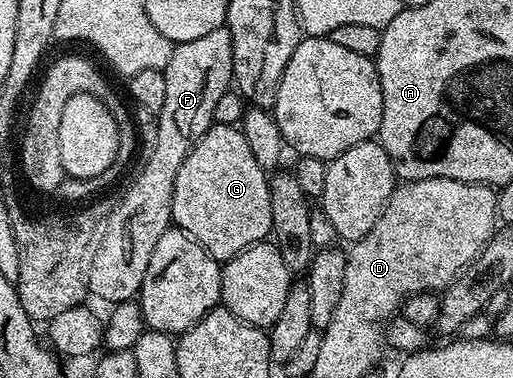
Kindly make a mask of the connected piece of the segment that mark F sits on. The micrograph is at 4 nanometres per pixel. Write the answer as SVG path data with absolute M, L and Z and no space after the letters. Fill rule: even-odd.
M225 26L218 27L204 37L177 44L164 74L164 109L156 113L158 128L154 131L154 148L134 184L123 193L119 203L113 204L88 259L86 282L89 294L103 299L106 305L131 302L141 292L152 249L156 249L156 241L171 230L170 210L176 173L180 173L180 165L184 165L184 157L188 157L196 141L214 126L216 101L220 101L220 97L232 87L234 62L229 31Z

